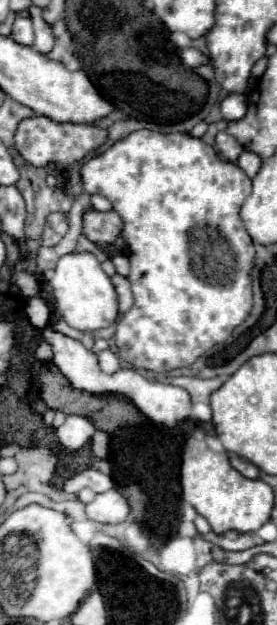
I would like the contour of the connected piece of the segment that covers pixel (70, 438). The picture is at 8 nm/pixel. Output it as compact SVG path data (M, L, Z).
M66 415L66 421L56 429L56 437L60 439L60 443L70 449L70 451L78 451L80 447L84 447L88 443L88 439L94 435L96 427L92 425L92 421L88 417L82 415Z

